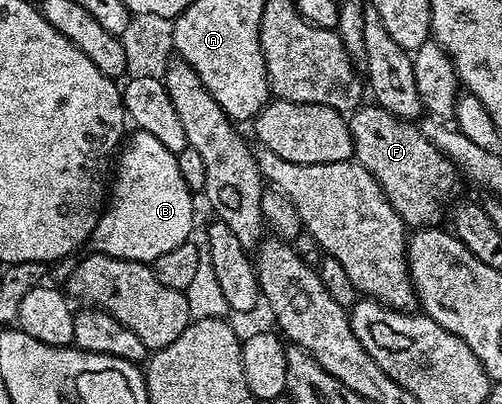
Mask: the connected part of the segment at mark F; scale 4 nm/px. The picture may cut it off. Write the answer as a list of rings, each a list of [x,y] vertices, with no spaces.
[[[359,106],[349,113],[348,123],[354,139],[354,160],[363,164],[388,198],[390,205],[411,229],[438,226],[442,215],[451,207],[450,199],[458,188],[460,173],[418,129],[417,123],[402,120],[377,106]]]

